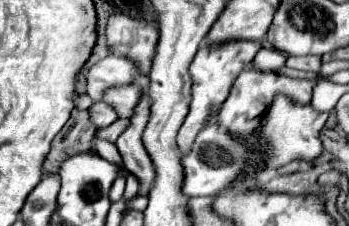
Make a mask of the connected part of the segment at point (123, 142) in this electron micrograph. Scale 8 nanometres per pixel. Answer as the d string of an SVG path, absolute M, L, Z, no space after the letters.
M143 85L141 99L133 111L133 117L129 119L129 127L119 135L119 139L115 143L123 157L127 171L133 173L141 183L141 191L139 191L141 195L147 195L149 185L155 177L151 161L141 143L141 133L143 133L143 127L147 125L147 119L149 119L149 95L147 95L147 87Z

